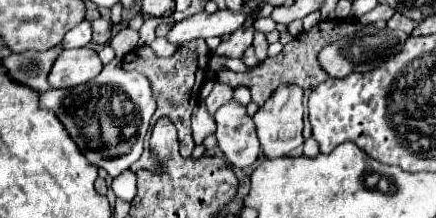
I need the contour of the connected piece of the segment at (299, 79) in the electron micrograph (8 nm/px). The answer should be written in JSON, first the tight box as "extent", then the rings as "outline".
{"extent":[216,19,354,105],"outline":[[[332,19],[332,21],[320,21],[320,25],[314,25],[308,33],[302,33],[298,37],[294,37],[288,45],[284,45],[282,53],[276,55],[276,57],[268,57],[266,61],[262,61],[260,67],[248,71],[248,73],[232,73],[232,71],[220,71],[216,75],[216,79],[220,83],[230,83],[232,87],[238,87],[238,85],[246,85],[250,91],[252,91],[252,101],[256,101],[258,105],[264,105],[270,95],[280,87],[280,85],[286,85],[286,83],[294,83],[298,87],[304,89],[304,101],[308,101],[308,95],[312,93],[312,89],[326,81],[328,75],[324,75],[320,63],[318,63],[318,51],[322,47],[326,47],[328,43],[334,43],[342,37],[346,37],[348,33],[354,31],[354,21],[348,21],[348,19]]]}

